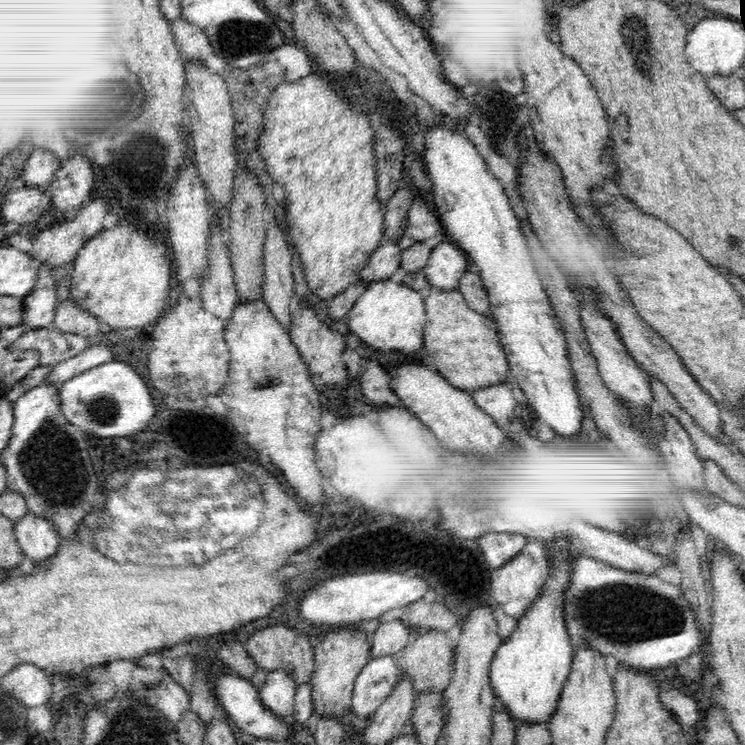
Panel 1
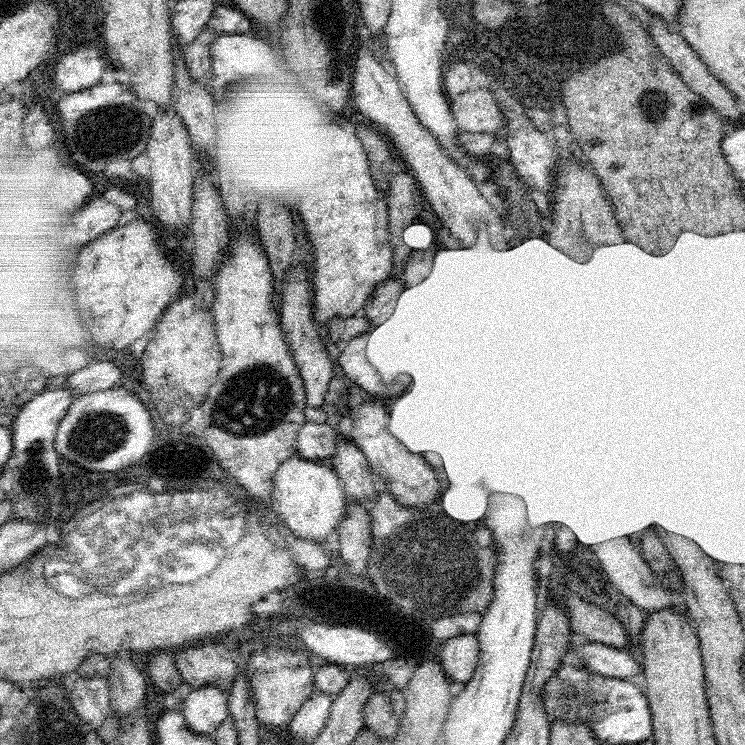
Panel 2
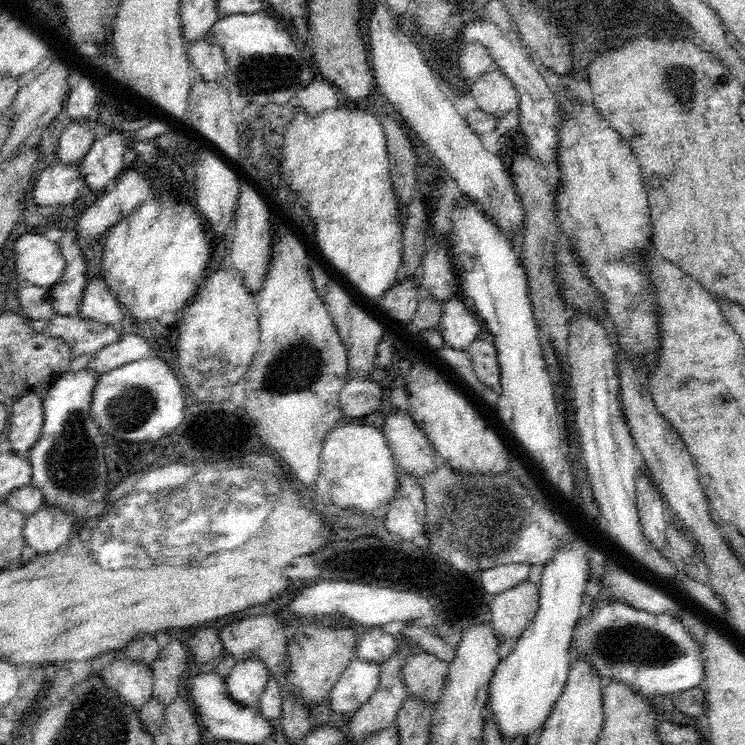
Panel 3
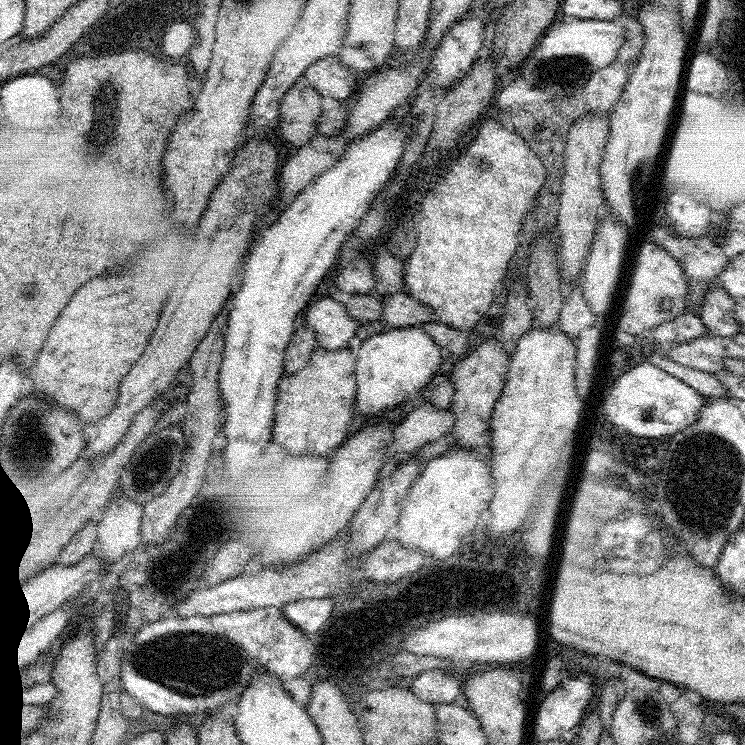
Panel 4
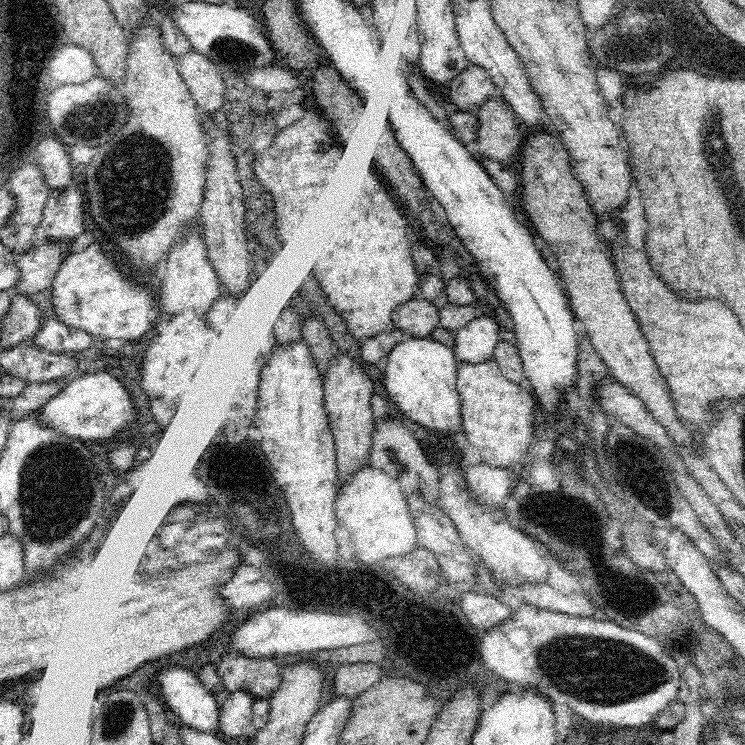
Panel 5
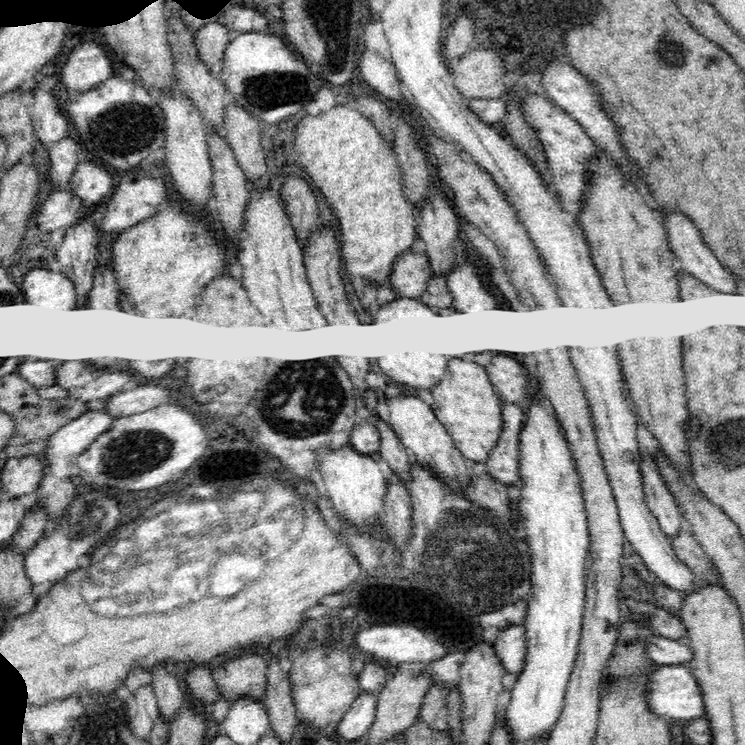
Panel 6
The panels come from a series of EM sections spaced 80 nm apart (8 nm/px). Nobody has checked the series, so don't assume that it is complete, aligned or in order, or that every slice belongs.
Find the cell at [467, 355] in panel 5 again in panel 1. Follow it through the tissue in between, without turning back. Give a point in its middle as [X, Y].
[446, 264]

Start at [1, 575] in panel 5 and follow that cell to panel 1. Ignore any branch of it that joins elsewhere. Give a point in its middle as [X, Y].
[37, 535]

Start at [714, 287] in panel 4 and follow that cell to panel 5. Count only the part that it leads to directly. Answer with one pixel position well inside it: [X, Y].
[20, 325]

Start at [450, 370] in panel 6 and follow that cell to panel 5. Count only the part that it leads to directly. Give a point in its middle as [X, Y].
[496, 414]

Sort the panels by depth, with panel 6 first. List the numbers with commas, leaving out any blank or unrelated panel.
6, 2, 3, 1, 4, 5

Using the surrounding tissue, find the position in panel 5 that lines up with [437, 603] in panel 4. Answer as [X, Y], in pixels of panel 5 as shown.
[368, 595]

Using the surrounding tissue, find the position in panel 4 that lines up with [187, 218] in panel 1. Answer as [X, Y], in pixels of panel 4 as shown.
[609, 232]

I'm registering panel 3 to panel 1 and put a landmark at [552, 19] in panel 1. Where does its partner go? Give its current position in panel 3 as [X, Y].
[586, 74]

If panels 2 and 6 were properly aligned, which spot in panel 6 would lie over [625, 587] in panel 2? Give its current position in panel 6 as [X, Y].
[665, 585]

